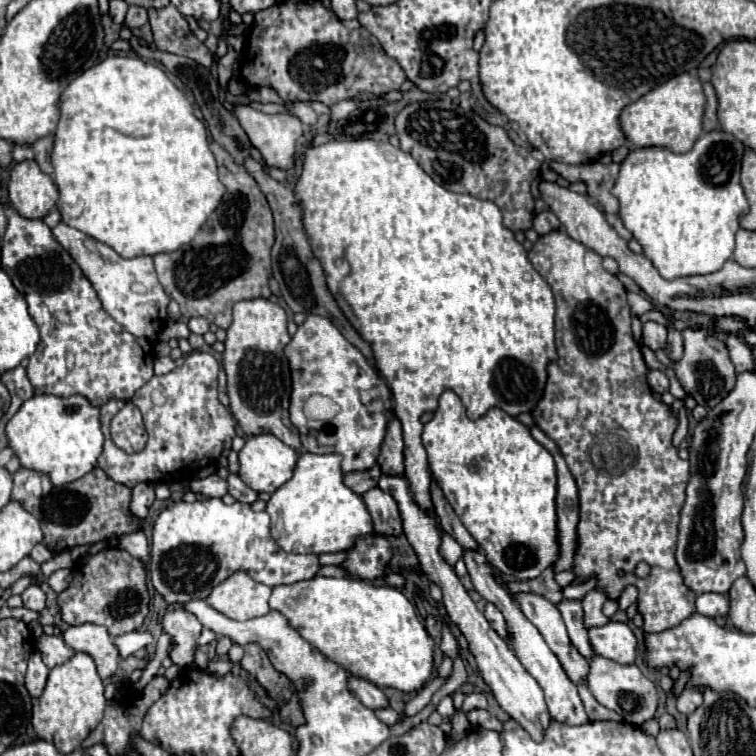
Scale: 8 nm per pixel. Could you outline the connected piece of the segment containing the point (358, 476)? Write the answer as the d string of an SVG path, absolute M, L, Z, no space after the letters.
M378 464L372 470L364 470L364 472L350 472L344 476L346 486L350 486L350 490L354 490L358 496L362 496L366 490L374 488L378 484L380 478L380 468Z

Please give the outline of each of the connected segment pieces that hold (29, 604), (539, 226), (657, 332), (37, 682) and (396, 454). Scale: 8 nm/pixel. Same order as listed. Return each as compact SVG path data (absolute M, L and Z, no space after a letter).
M30 586L30 588L26 588L22 592L22 600L24 600L24 608L40 612L40 610L44 610L46 596L44 596L44 592L38 586Z
M546 210L546 212L540 212L540 214L536 214L536 218L534 218L534 230L542 236L542 234L548 234L548 232L552 232L552 230L560 230L562 228L562 224L560 224L560 220L550 212L550 210Z
M646 322L642 330L642 340L652 350L664 350L668 344L668 328L656 322Z
M32 652L28 658L28 672L26 672L26 688L32 698L38 698L46 686L48 678L48 666L42 662L38 652Z
M394 418L388 426L386 440L382 444L382 452L378 456L378 464L382 466L382 474L404 476L404 442L402 442L402 428L400 422Z

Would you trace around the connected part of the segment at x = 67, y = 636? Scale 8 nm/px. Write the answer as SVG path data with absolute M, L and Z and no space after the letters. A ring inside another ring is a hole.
M98 624L70 626L68 630L64 630L62 638L66 646L70 646L74 652L86 652L92 656L100 678L114 676L120 662L120 654L104 626Z

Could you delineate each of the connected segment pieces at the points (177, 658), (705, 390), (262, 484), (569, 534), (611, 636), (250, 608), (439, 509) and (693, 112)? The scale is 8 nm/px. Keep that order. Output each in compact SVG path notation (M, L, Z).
M174 608L166 612L162 620L162 632L172 638L170 658L178 666L190 666L194 662L194 646L200 638L202 624L190 612Z
M692 326L682 332L684 336L684 356L680 362L674 364L674 370L686 390L688 396L692 396L700 406L714 408L736 384L734 364L728 358L728 350L724 348L724 342L710 338L706 328Z
M260 434L260 436L250 436L244 444L244 448L238 452L238 462L240 462L240 470L238 476L242 478L242 482L246 486L250 486L256 492L268 492L272 494L274 490L278 490L284 482L288 482L292 478L292 470L294 464L298 460L298 452L290 446L286 446L282 440L278 440L272 434Z
M530 426L530 434L534 440L538 440L548 452L552 452L558 468L558 494L556 494L556 514L558 514L558 568L568 570L574 562L574 550L576 550L576 526L578 526L578 488L574 482L574 476L570 474L564 458L558 452L558 446L554 440L550 440L538 426Z
M608 622L600 628L588 630L594 654L610 658L620 664L632 664L636 654L636 636L624 622Z
M234 572L210 592L206 602L232 620L250 620L270 612L270 594L270 586L254 582L246 572Z
M432 482L432 502L434 502L434 508L436 508L436 516L440 520L440 526L444 532L448 532L450 536L454 536L462 548L466 550L478 550L478 544L476 540L470 536L470 532L462 526L462 522L458 520L458 516L454 514L452 506L446 502L442 490L438 488L436 482Z
M680 74L650 90L640 100L628 104L620 114L620 128L626 134L628 144L634 148L670 146L670 150L680 154L690 150L702 134L704 104L706 98L702 92L702 82L690 74Z

